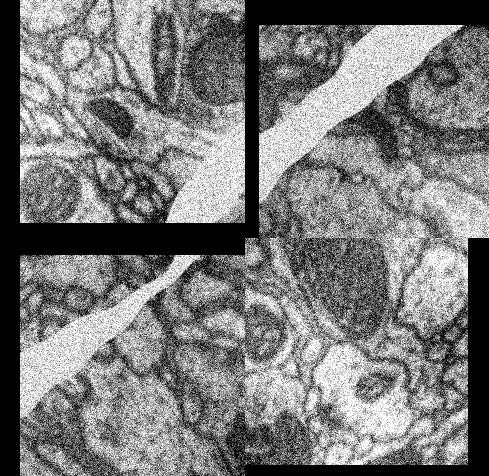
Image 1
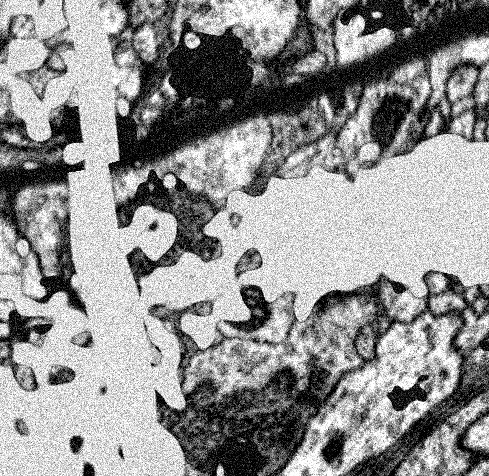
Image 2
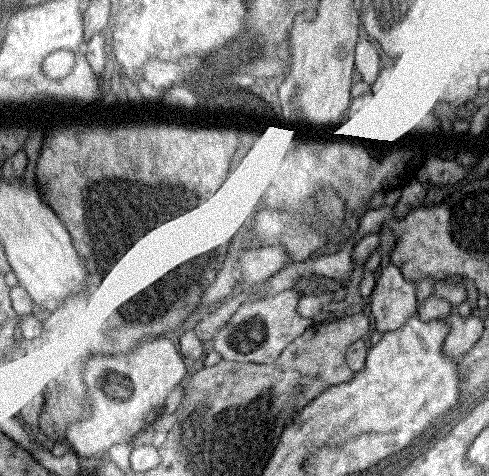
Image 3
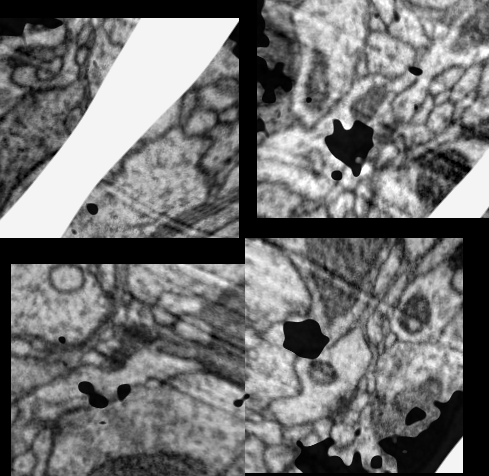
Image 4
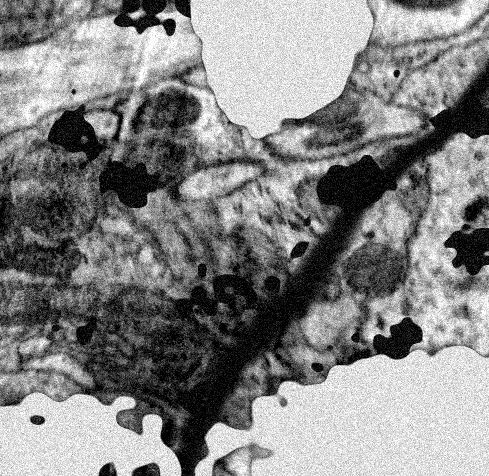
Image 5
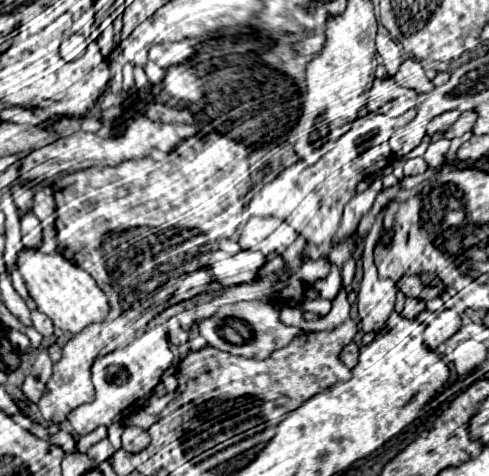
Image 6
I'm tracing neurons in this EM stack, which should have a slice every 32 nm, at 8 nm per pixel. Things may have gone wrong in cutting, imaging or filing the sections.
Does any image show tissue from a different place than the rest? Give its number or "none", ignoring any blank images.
5

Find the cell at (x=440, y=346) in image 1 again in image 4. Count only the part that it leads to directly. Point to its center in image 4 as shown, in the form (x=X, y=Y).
(x=249, y=337)

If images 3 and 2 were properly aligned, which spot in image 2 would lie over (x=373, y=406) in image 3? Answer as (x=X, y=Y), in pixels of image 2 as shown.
(x=382, y=395)

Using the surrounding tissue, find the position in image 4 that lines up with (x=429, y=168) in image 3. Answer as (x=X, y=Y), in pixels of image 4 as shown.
(x=403, y=130)

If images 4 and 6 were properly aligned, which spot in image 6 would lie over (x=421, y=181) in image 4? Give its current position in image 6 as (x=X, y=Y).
(x=421, y=210)

